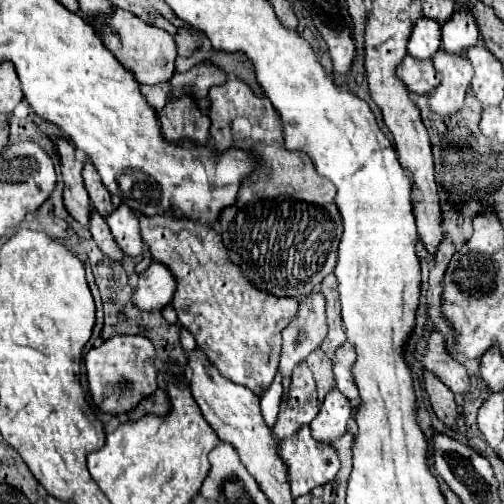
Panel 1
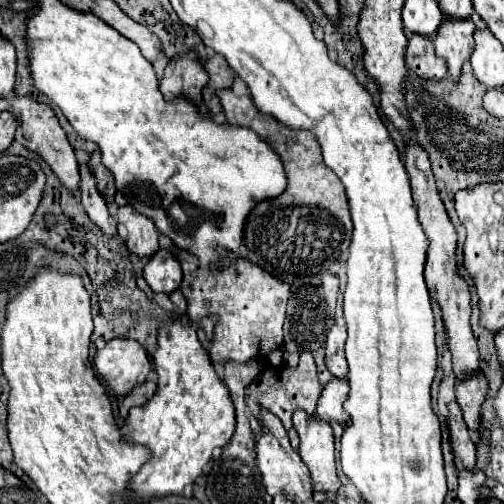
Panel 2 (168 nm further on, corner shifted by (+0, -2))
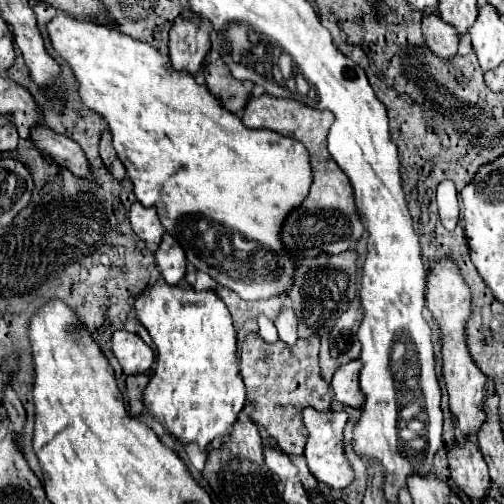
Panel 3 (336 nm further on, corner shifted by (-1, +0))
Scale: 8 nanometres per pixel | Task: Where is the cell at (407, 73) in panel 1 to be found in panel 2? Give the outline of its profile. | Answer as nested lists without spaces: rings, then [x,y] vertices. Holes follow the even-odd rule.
[[[414,35],[408,41],[406,65],[410,71],[426,79],[442,79],[446,75],[446,61],[438,59],[434,53],[432,39],[422,39],[422,35]]]

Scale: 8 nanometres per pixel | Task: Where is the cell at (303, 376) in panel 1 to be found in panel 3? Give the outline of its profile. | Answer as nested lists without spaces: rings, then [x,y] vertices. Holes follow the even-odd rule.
[[[249,335],[243,343],[239,363],[241,363],[241,377],[247,387],[247,399],[253,403],[253,421],[263,427],[273,439],[277,439],[277,445],[293,455],[303,455],[305,449],[305,439],[307,431],[301,423],[301,409],[303,407],[313,407],[317,411],[329,411],[331,407],[331,393],[329,385],[323,381],[319,373],[319,337],[307,337],[299,339],[293,347],[287,347],[283,341],[277,343],[265,343],[261,341],[259,335]]]

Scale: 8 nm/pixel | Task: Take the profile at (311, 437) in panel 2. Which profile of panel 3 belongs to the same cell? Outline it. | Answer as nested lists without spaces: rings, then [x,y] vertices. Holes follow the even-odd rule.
[[[311,407],[303,409],[303,423],[309,431],[307,447],[305,447],[305,459],[309,465],[309,471],[319,483],[325,483],[333,489],[345,489],[353,481],[353,471],[345,459],[343,453],[343,427],[347,423],[345,411],[315,411]]]

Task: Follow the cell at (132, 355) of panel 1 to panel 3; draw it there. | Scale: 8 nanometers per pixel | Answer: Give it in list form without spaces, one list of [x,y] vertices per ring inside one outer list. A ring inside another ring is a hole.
[[[115,331],[111,337],[111,351],[125,375],[147,373],[153,365],[153,349],[135,333]]]

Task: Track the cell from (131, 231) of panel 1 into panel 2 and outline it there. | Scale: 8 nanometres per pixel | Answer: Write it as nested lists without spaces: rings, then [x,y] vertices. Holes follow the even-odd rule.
[[[126,205],[118,209],[118,223],[128,229],[128,249],[140,257],[150,257],[158,251],[160,231],[154,227],[152,219],[146,219],[142,213],[134,211],[134,207]]]

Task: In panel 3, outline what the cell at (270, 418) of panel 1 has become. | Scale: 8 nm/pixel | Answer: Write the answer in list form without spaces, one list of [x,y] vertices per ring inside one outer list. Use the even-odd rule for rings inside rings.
[[[260,316],[257,322],[258,333],[264,341],[274,343],[278,340],[277,330],[272,321],[269,321],[265,316]]]

